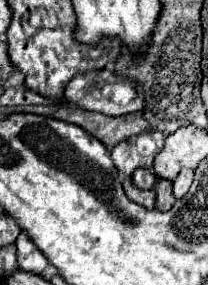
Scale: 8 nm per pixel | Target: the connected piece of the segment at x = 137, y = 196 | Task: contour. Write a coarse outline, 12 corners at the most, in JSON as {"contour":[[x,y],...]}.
{"contour":[[124,178],[124,190],[132,202],[154,208],[154,190],[136,188],[132,178]]}

